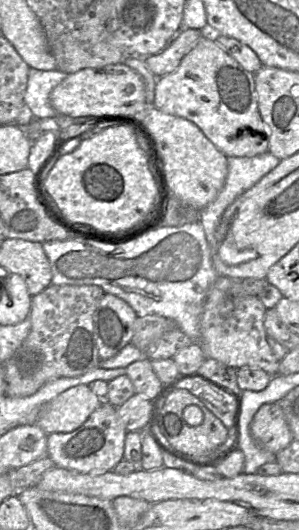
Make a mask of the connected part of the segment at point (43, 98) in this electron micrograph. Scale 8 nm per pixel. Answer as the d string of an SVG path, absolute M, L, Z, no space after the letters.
M33 67L29 68L25 104L30 107L36 119L60 115L50 102L50 93L67 75L58 69L40 70Z

